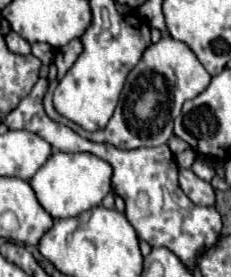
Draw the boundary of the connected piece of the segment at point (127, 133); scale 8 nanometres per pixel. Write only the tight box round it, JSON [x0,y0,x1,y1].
[45,34,211,150]

